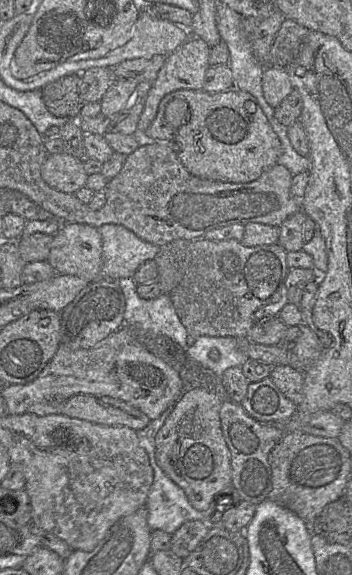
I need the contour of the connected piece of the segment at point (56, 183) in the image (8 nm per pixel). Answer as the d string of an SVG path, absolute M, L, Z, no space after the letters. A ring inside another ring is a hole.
M66 151L48 154L41 168L42 178L54 189L75 193L86 186L88 174L83 160Z

